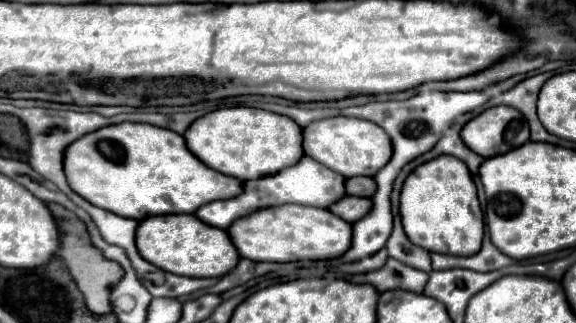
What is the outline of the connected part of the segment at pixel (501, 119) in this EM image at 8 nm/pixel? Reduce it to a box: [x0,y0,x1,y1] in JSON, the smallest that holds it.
[461,106,529,158]

